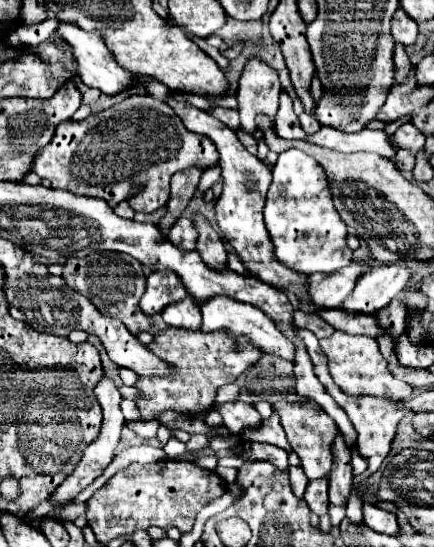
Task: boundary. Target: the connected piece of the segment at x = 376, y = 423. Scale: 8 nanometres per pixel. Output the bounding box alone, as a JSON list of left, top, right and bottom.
[297,329,411,487]

